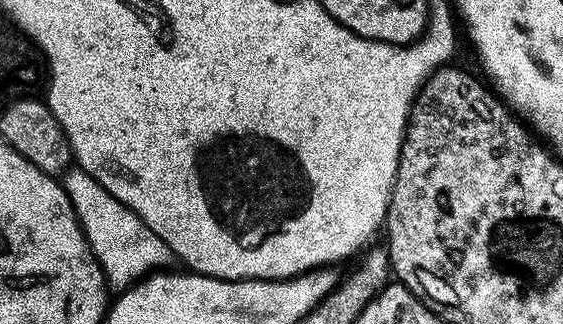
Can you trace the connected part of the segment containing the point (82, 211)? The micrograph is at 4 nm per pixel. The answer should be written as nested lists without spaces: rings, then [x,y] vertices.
[[[70,169],[61,176],[60,182],[68,193],[78,224],[82,226],[84,237],[102,267],[107,284],[113,290],[115,287],[115,292],[121,293],[147,275],[169,268],[175,262],[168,245],[160,241],[160,237],[156,237],[156,233],[148,229],[144,221],[140,221],[135,211],[116,201],[116,197],[112,197],[112,193],[108,193],[100,181],[80,169]]]

